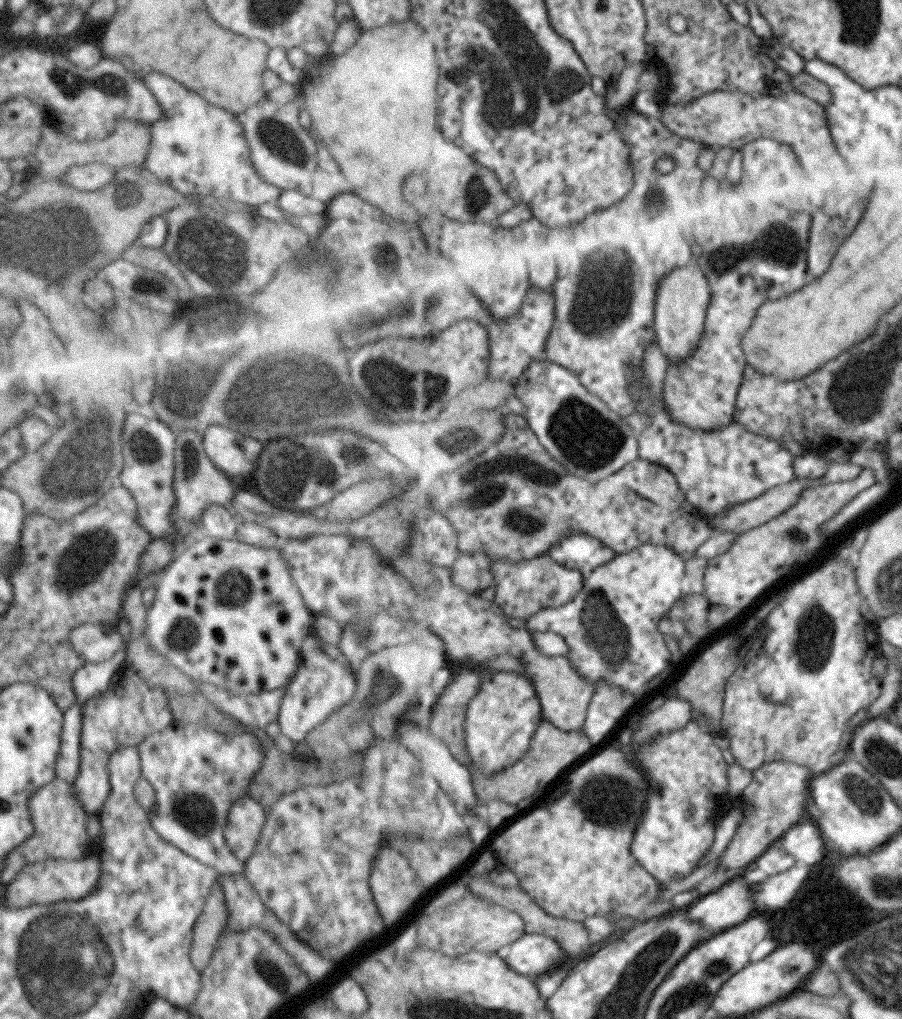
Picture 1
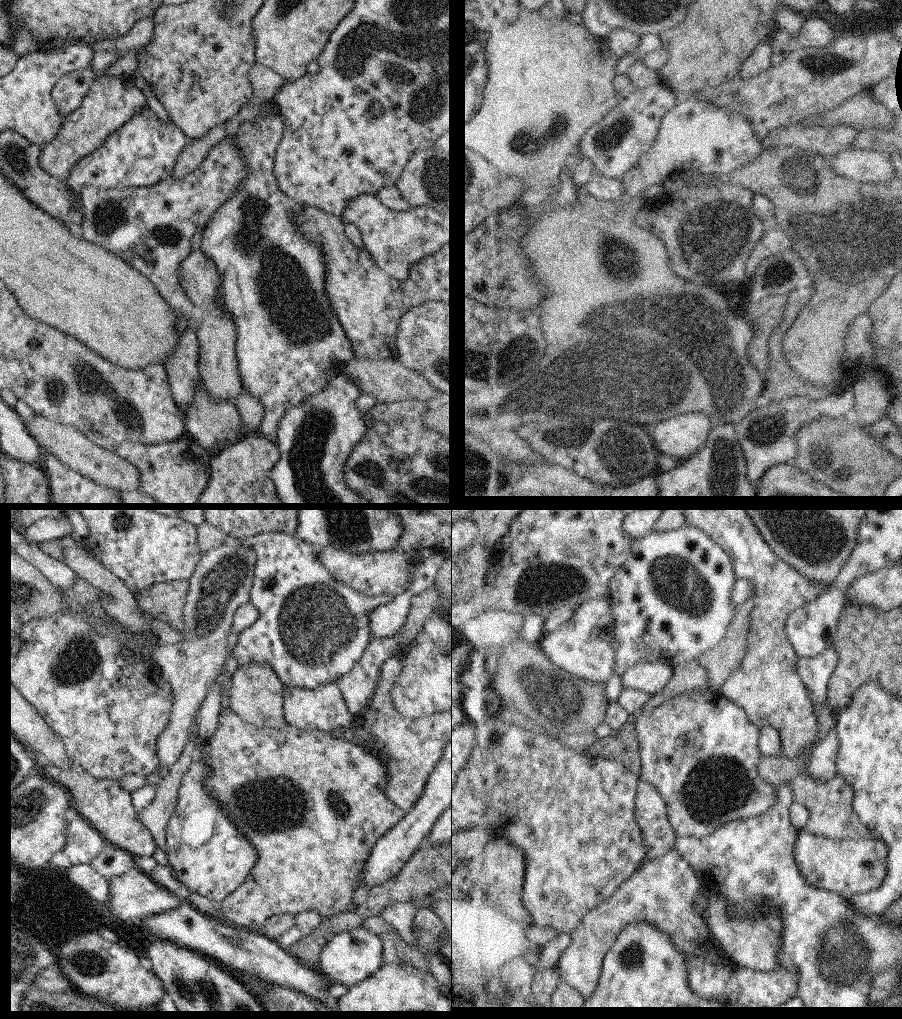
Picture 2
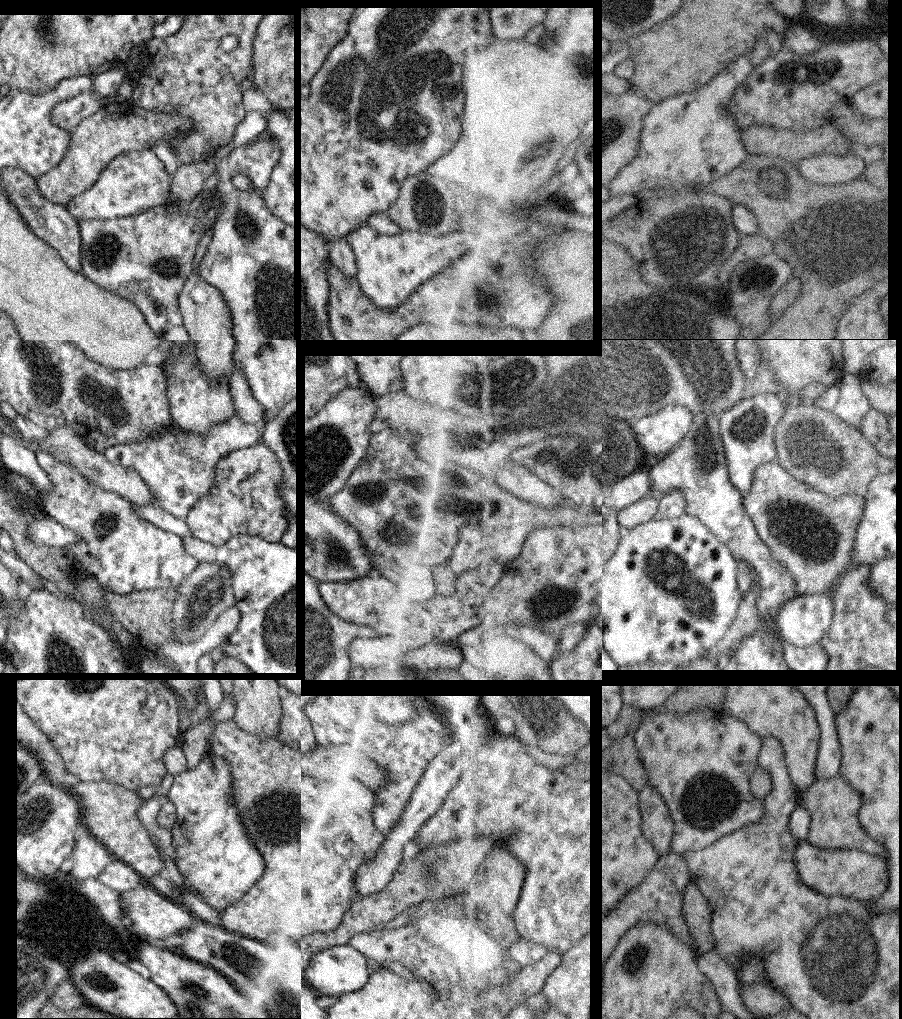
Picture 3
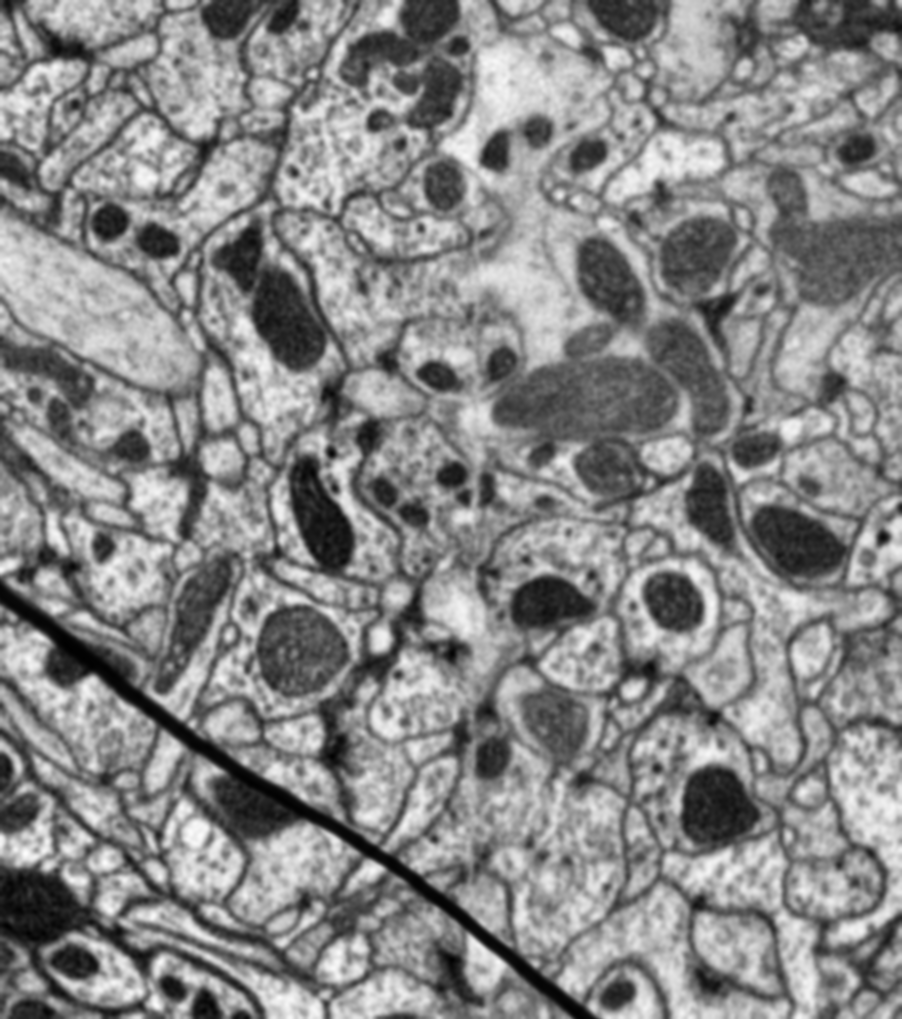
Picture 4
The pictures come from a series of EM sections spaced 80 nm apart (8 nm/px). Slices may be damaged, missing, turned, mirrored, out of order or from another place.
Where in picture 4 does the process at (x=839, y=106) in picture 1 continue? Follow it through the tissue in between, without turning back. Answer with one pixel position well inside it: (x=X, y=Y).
(x=19, y=115)

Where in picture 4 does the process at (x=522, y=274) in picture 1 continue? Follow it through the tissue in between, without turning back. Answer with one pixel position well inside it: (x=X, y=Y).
(x=423, y=237)

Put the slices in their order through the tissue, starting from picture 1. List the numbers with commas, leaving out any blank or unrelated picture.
1, 3, 2, 4

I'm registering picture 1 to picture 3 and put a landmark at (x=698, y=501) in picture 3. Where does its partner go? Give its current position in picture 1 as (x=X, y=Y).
(x=196, y=524)

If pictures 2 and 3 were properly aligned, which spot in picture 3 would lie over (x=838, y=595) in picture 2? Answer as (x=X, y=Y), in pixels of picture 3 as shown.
(x=834, y=591)

